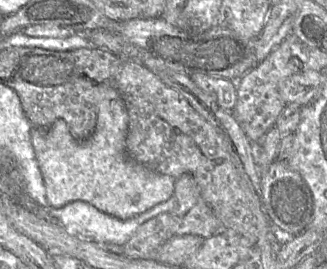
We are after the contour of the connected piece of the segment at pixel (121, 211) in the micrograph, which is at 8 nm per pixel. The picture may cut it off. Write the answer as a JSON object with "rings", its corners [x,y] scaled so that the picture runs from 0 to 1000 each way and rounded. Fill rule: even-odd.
{"rings":[[[315,320],[312,375],[300,387],[294,468],[281,498],[257,517],[229,517],[193,442],[174,442],[153,472],[95,472],[95,528],[125,632],[150,758],[168,773],[223,747],[257,747],[346,807],[382,818],[511,747],[532,721],[535,665],[474,639],[404,591],[385,558],[391,420],[361,338]]]}

